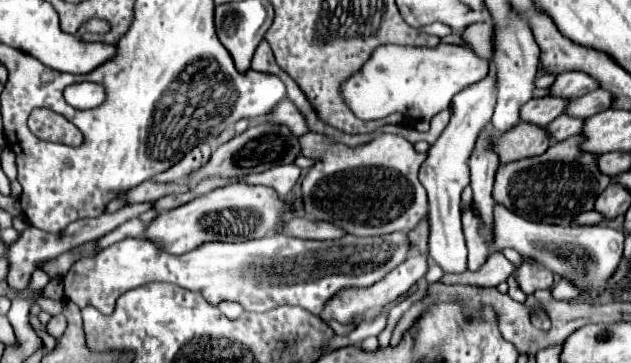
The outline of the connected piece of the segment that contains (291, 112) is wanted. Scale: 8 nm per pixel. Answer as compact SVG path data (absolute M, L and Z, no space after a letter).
M283 100L281 104L277 104L277 106L267 114L265 122L289 126L289 130L291 130L295 136L303 136L303 134L307 132L305 118L303 118L301 112L295 108L295 104L289 102L289 100Z

